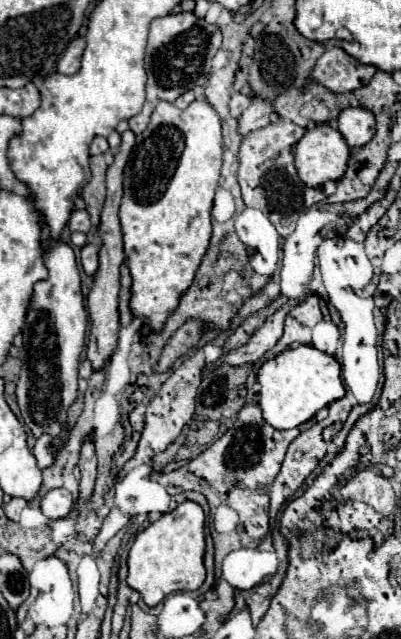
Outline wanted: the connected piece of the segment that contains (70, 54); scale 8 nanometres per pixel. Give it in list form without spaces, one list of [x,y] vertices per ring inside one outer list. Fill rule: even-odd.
[[[84,37],[72,39],[70,45],[66,47],[66,51],[62,53],[60,61],[58,61],[58,71],[64,73],[64,75],[74,75],[74,73],[78,73],[78,69],[80,69],[80,59],[82,59],[84,49],[86,49]]]

